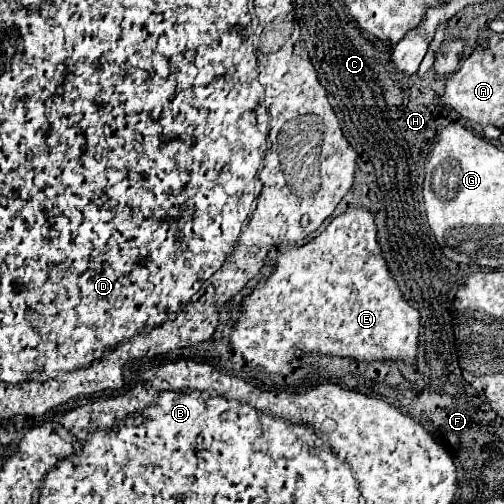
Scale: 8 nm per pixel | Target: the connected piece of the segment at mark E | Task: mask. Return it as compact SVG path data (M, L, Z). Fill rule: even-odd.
M349 208L309 244L277 252L271 276L261 288L255 288L247 296L243 308L239 320L231 326L231 344L243 354L249 366L261 368L263 372L287 374L293 368L291 364L307 352L351 356L359 362L401 360L409 366L415 364L419 312L401 298L401 292L385 266L377 244L377 228L369 210Z

